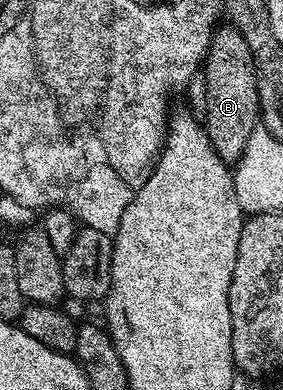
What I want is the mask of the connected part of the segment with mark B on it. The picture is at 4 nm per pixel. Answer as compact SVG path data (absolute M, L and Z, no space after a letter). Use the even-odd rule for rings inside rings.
M236 26L217 27L212 33L208 55L202 65L202 78L204 76L202 123L214 150L226 162L236 162L240 159L246 150L251 131L261 119L260 91L256 74L255 60L240 29Z

